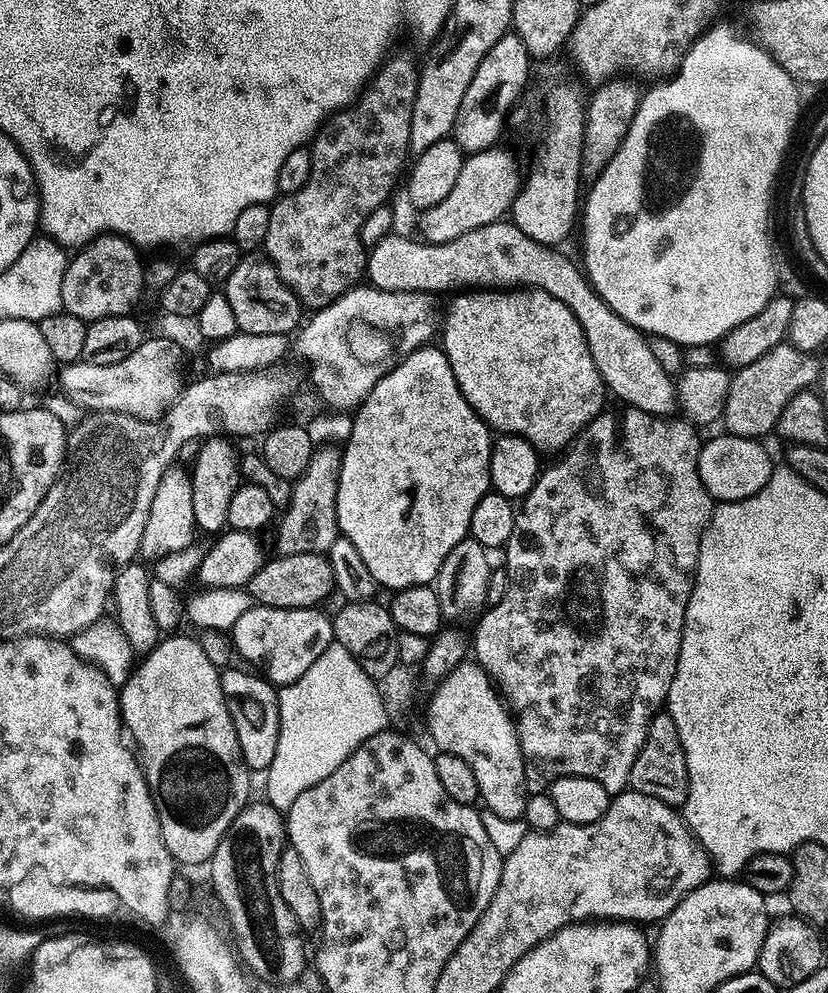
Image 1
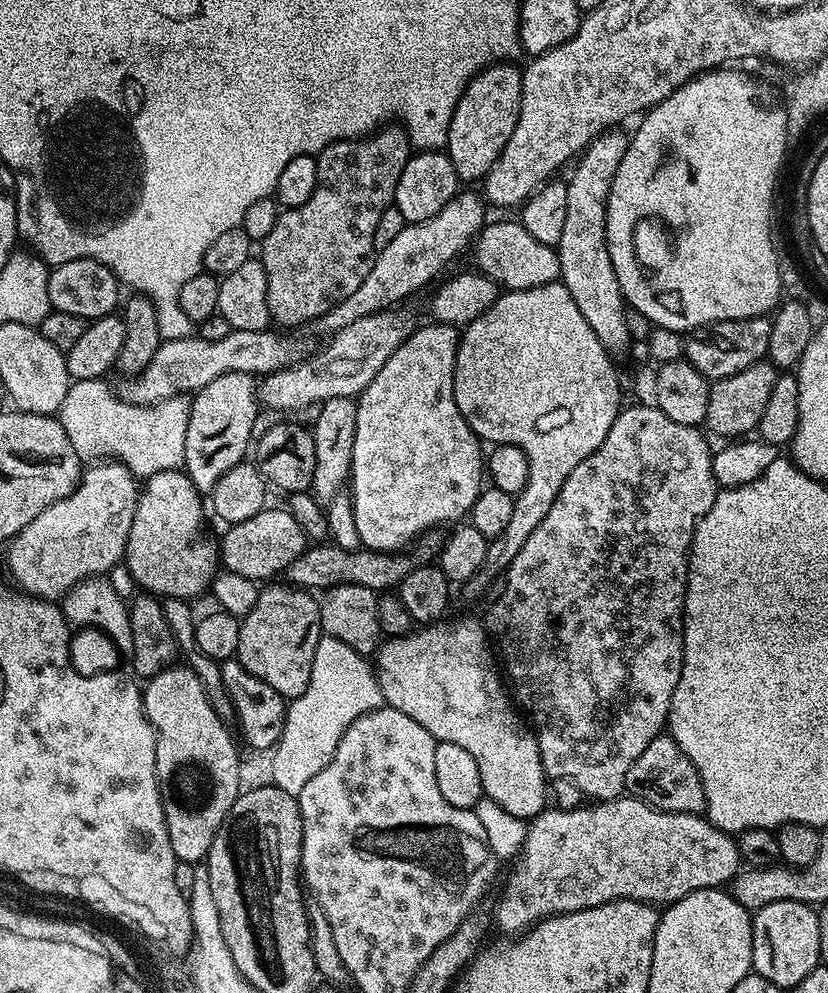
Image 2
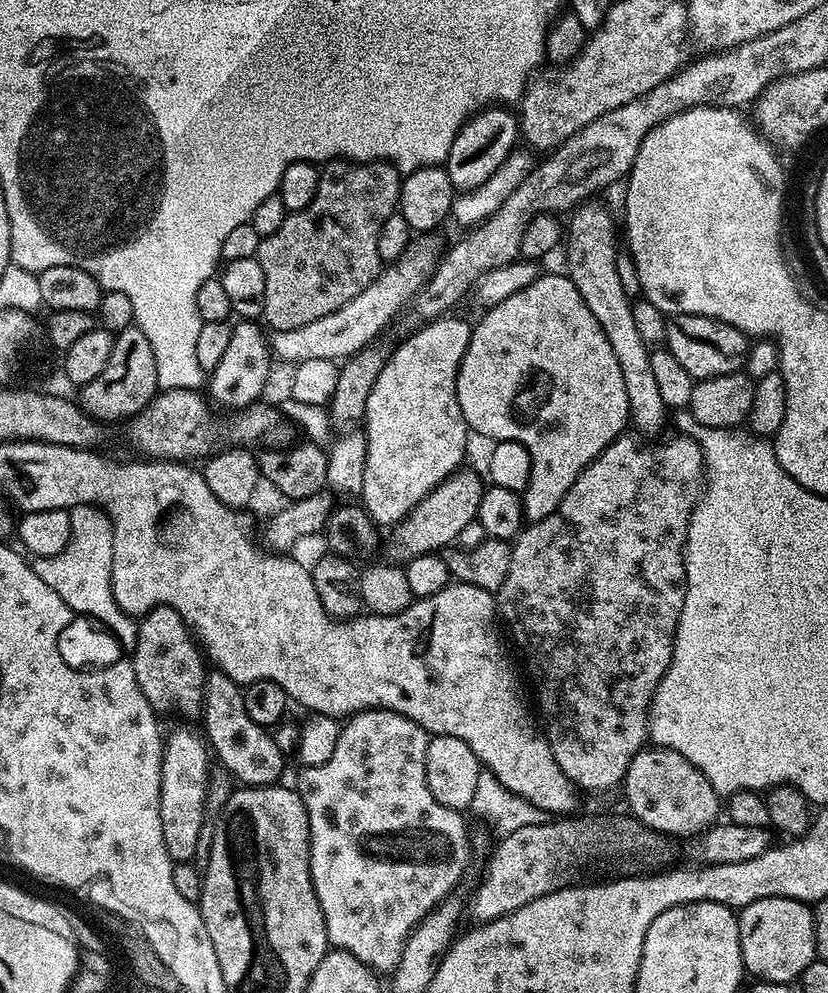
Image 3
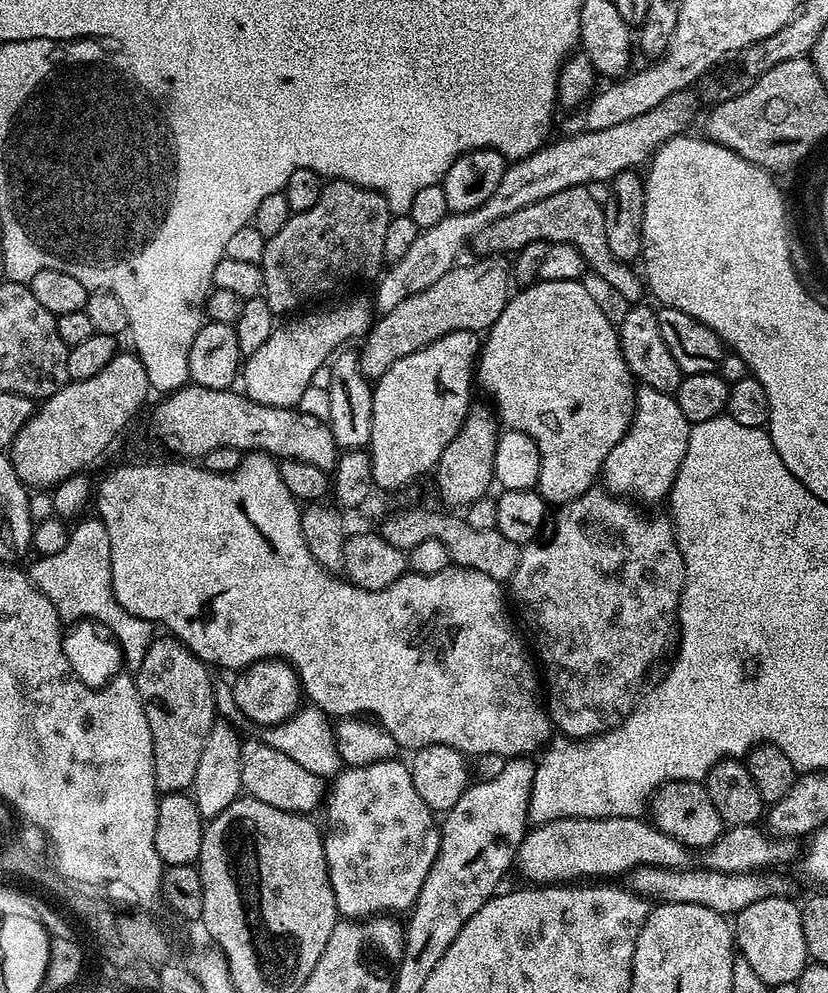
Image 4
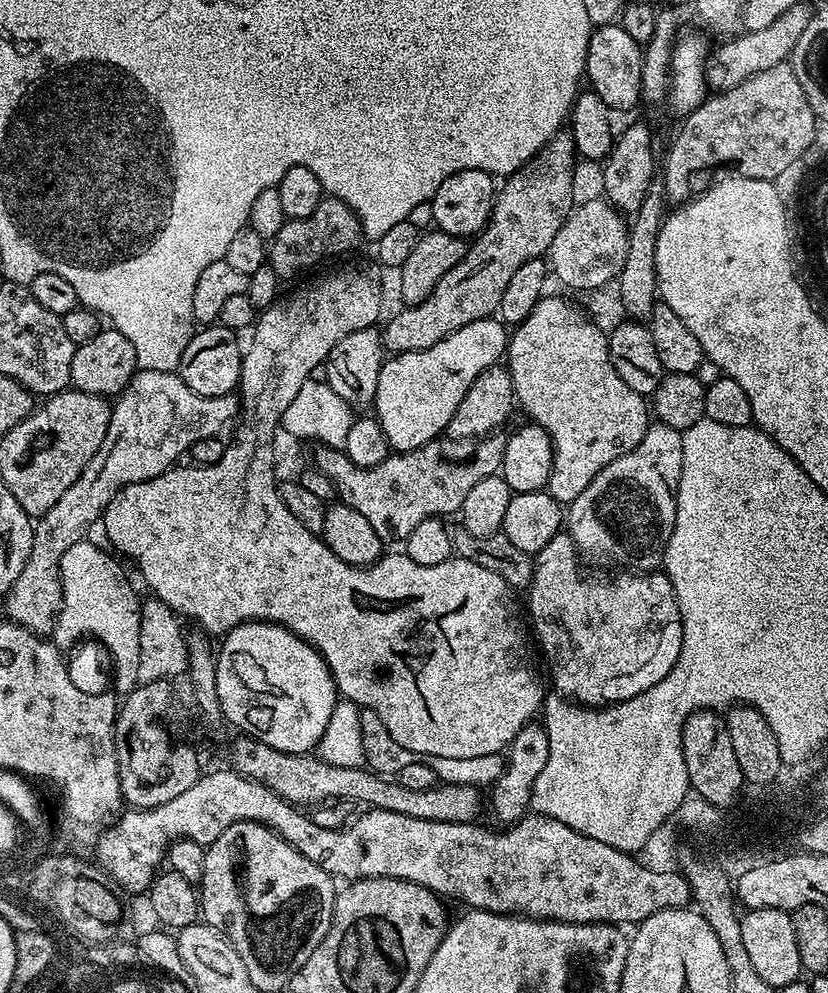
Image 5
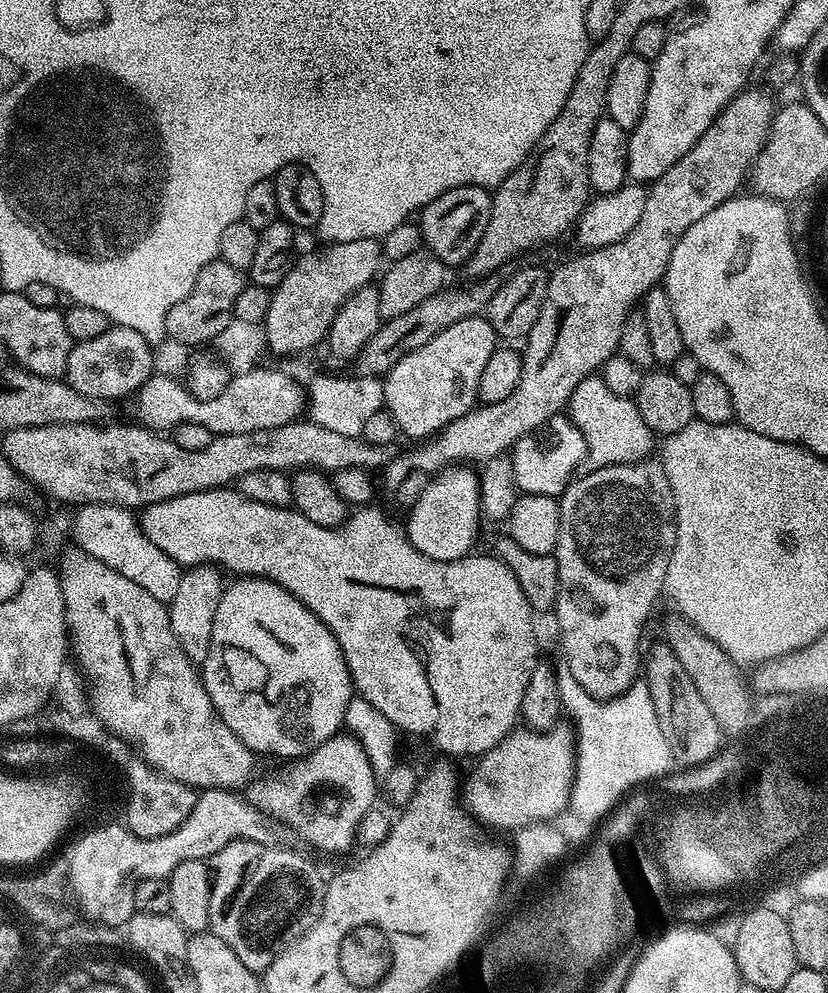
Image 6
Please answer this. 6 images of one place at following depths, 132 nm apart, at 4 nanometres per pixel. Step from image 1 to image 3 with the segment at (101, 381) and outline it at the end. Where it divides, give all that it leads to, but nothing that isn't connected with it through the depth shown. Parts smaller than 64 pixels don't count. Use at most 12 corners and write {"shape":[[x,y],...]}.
{"shape":[[413,247],[358,298],[272,332],[270,352],[295,366],[361,352],[432,276],[438,252]]}

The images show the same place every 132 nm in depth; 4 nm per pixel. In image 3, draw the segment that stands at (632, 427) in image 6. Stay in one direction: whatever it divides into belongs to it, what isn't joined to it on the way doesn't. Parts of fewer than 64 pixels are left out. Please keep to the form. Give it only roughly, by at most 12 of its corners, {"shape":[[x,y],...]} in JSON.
{"shape":[[566,274],[475,321],[475,435],[526,446],[544,520],[629,427],[622,366]]}

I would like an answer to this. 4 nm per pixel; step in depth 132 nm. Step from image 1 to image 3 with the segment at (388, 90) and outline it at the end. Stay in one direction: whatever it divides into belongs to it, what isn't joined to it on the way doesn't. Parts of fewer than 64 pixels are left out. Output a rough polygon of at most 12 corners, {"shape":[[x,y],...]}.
{"shape":[[320,168],[314,202],[254,257],[262,320],[298,330],[382,271],[401,172]]}

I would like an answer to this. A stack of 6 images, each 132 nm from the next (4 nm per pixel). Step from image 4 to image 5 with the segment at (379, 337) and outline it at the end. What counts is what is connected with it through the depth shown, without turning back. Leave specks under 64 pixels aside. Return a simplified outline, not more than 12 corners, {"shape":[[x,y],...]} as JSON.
{"shape":[[561,130],[499,185],[484,231],[425,301],[383,325],[389,353],[489,319],[514,270],[572,213]]}

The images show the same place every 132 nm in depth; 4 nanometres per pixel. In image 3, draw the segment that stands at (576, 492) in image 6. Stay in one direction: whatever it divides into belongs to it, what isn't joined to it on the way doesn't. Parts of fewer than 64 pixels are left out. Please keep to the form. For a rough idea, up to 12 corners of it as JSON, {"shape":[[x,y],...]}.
{"shape":[[600,204],[571,209],[566,275],[610,338],[633,425],[666,409],[615,266]]}

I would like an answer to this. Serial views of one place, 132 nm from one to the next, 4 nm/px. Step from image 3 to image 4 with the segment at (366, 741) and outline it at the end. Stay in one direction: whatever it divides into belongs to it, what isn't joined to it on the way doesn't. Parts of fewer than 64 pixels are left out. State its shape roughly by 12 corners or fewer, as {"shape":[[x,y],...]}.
{"shape":[[400,758],[327,789],[337,913],[407,913],[440,824]]}

